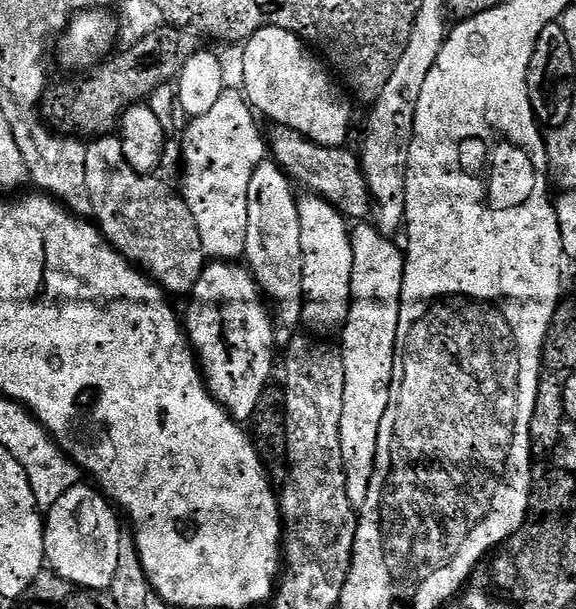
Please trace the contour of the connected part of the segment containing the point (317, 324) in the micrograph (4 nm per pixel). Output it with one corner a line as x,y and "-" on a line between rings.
314,194
298,197
301,226
301,254
304,260
302,276
302,325
319,336
340,331
351,309
353,278
353,246
348,217
328,200

